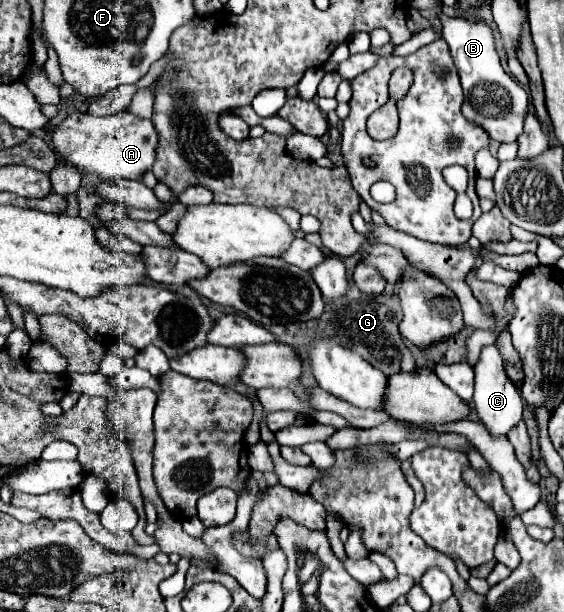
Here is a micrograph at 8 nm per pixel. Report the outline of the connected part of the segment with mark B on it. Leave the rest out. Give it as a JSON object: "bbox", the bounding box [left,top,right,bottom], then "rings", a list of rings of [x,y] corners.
{"bbox":[440,16,528,142],"rings":[[[442,16],[442,26],[444,28],[440,38],[448,42],[454,66],[460,76],[462,92],[464,92],[462,114],[466,116],[466,120],[484,128],[492,140],[514,142],[524,128],[524,118],[528,112],[528,94],[514,78],[510,78],[502,70],[494,46],[492,28],[484,20],[468,20],[460,16],[454,18]]]}

